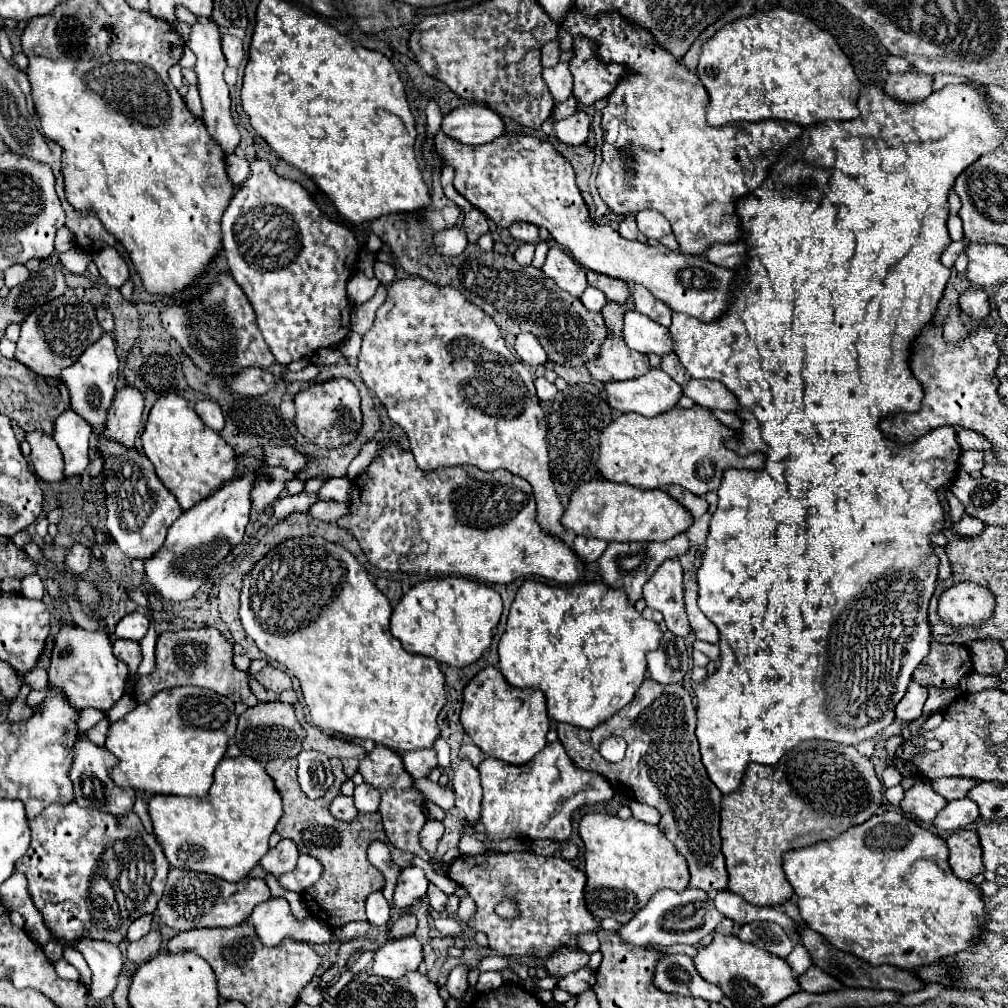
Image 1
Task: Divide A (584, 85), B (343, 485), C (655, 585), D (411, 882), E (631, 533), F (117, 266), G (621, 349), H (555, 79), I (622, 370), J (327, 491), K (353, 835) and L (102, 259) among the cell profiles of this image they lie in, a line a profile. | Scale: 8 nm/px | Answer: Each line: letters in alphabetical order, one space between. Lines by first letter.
A
B J
C
D
E
F L
G I
H
K

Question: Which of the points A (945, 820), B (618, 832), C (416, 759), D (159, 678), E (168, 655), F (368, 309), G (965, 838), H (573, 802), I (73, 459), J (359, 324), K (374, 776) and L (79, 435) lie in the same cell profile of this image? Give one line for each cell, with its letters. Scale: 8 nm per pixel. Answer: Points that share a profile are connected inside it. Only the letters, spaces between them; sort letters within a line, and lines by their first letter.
A
B
C
D E
F J
G
H
I L
K

